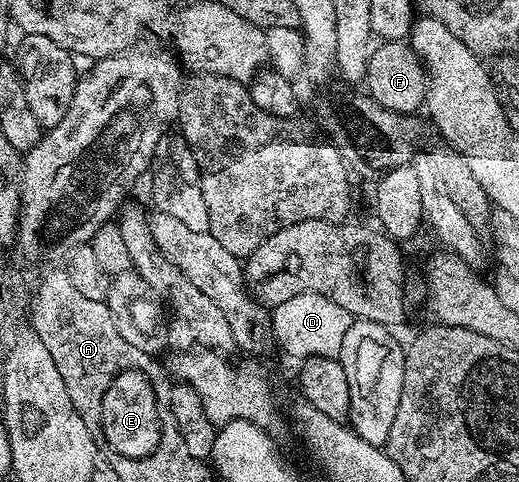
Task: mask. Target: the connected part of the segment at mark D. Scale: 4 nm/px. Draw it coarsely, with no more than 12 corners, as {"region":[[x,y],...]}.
{"region":[[324,295],[273,306],[277,344],[337,357],[351,315]]}

